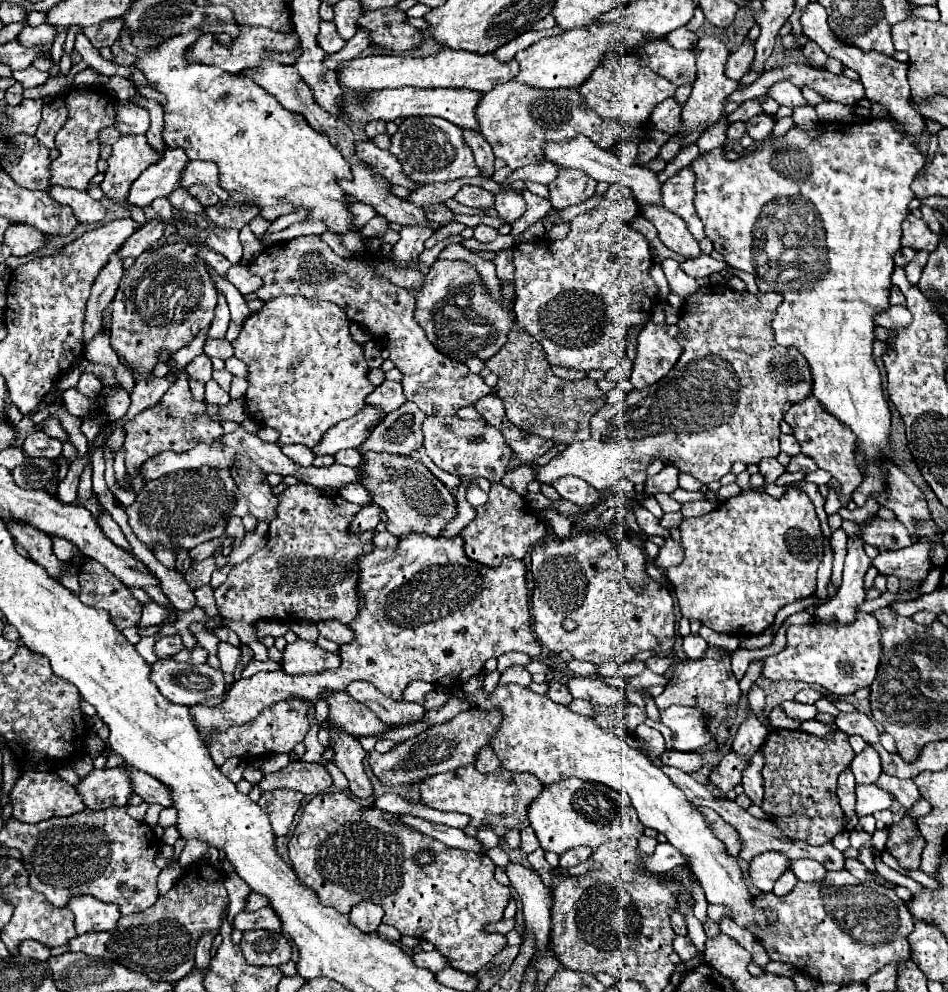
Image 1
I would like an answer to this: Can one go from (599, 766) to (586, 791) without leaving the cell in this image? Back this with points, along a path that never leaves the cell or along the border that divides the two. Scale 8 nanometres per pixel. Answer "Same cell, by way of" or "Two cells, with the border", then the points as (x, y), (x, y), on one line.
Two cells, with the border (544, 786), (551, 786), (573, 777), (583, 781), (599, 782), (600, 784), (615, 788), (619, 793), (627, 794), (637, 813)

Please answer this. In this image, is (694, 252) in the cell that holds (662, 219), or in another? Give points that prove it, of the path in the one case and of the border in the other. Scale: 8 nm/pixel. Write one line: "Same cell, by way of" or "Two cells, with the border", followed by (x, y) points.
Same cell, by way of (660, 227)

